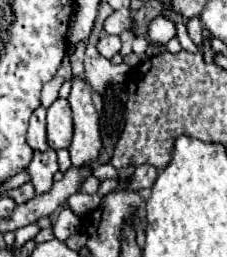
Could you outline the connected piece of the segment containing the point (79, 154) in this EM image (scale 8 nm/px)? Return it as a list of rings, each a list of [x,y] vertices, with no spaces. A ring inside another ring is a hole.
[[[73,78],[69,104],[75,122],[73,142],[69,148],[71,162],[75,168],[89,168],[99,158],[101,136],[99,136],[99,112],[95,108],[87,82]]]

